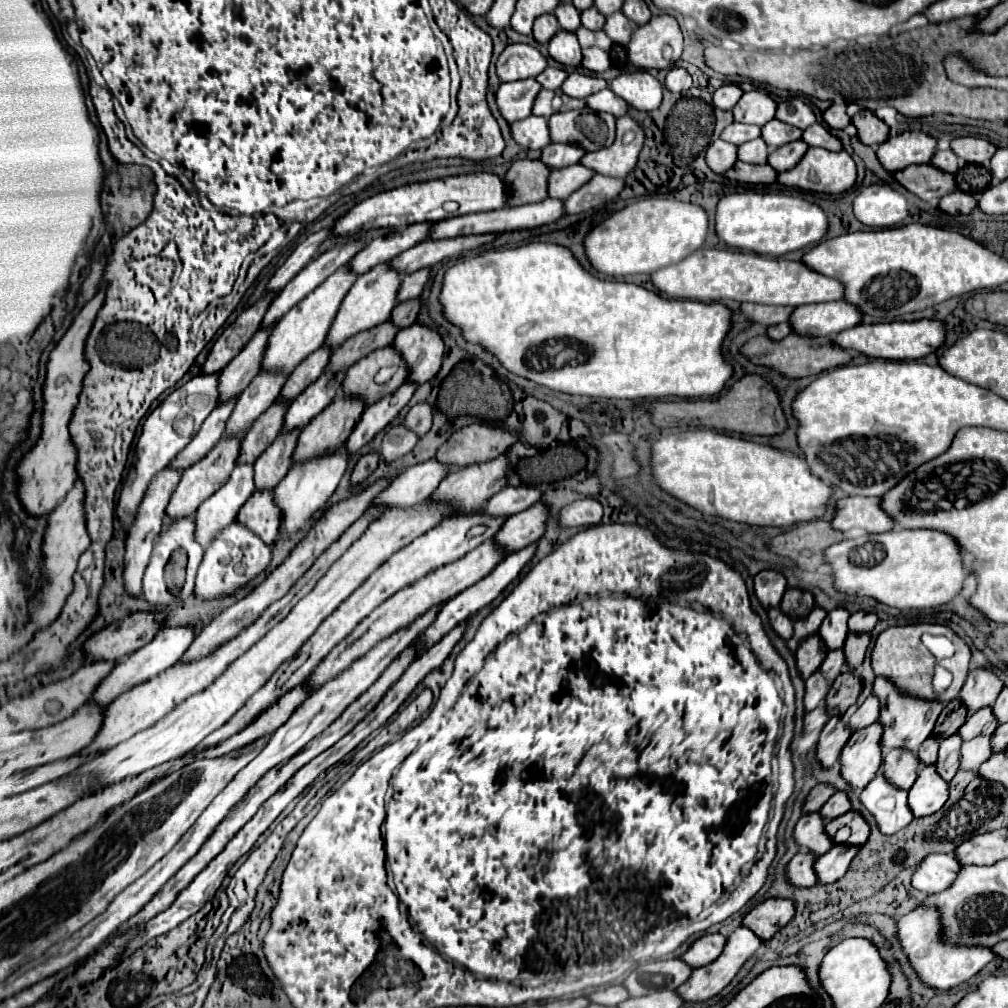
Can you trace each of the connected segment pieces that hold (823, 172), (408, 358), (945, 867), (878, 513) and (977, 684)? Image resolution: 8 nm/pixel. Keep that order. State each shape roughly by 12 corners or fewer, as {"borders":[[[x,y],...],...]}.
{"borders":[[[810,147],[784,187],[838,195],[854,185],[846,151]],[[422,325],[400,329],[392,347],[410,383],[438,375],[444,343]],[[928,855],[912,887],[926,895],[952,885],[960,863],[954,855]],[[844,497],[830,521],[836,531],[892,529],[880,497]],[[974,669],[960,691],[968,715],[994,705],[1002,681]]]}

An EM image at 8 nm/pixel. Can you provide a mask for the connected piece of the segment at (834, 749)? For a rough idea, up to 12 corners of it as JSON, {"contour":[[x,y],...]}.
{"contour":[[842,717],[824,725],[816,757],[830,769],[852,735]]}

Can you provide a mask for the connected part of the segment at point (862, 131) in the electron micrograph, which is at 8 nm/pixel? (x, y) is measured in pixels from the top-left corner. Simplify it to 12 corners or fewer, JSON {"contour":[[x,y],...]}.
{"contour":[[868,109],[856,113],[852,123],[864,145],[884,143],[888,125]]}

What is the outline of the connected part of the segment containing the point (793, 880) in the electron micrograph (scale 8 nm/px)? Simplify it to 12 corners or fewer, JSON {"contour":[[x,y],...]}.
{"contour":[[796,853],[786,865],[794,887],[816,885],[812,853]]}

